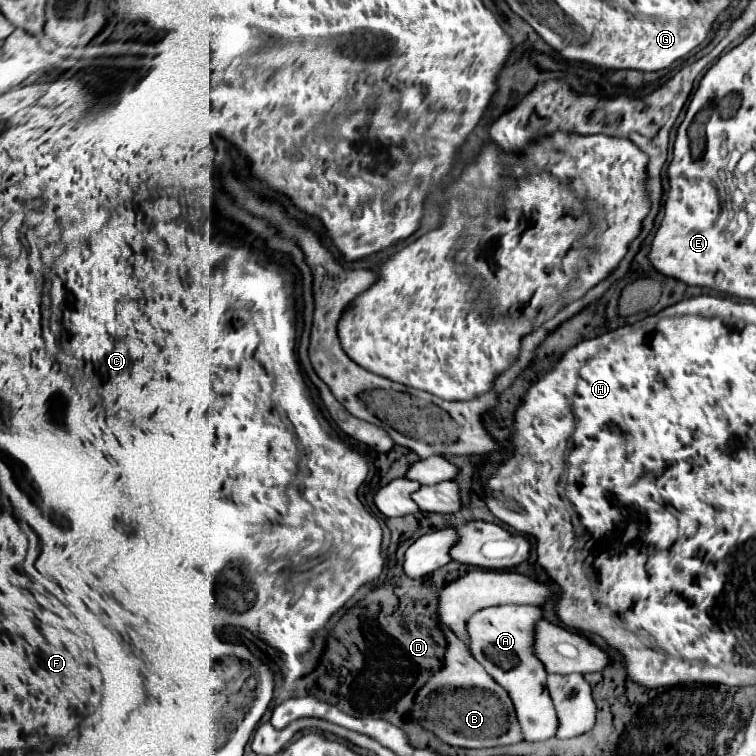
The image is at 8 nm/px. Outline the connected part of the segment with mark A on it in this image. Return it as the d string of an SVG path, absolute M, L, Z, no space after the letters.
M504 604L482 608L480 612L474 612L466 622L472 656L484 666L496 684L508 692L518 724L528 742L548 740L556 734L556 710L552 708L552 700L544 688L546 674L540 660L532 656L532 626L540 618L542 616L538 606Z

